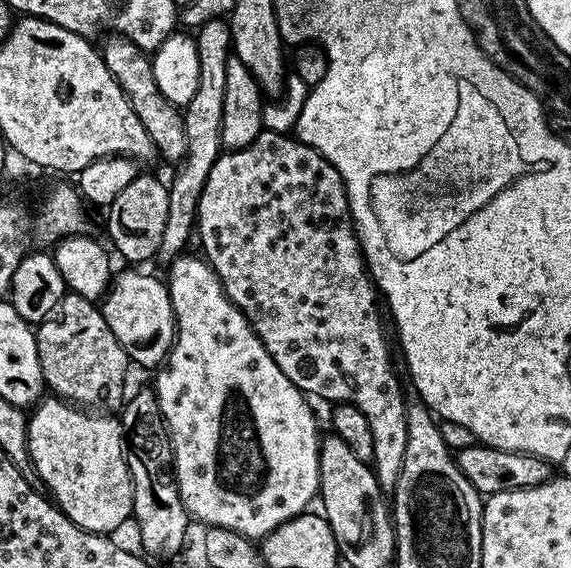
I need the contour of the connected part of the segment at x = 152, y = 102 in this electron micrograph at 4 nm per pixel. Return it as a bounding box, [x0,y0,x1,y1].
[100,36,187,164]

